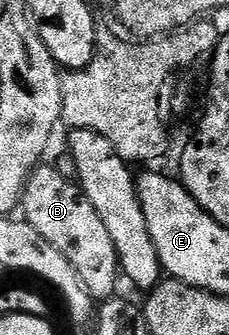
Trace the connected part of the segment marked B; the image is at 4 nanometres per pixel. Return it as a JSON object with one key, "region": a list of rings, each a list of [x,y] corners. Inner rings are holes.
{"region":[[[41,165],[28,178],[22,196],[22,218],[74,265],[74,273],[78,273],[93,300],[107,301],[117,294],[116,282],[121,282],[122,272],[114,240],[83,191],[75,182],[62,177],[55,166]]]}

